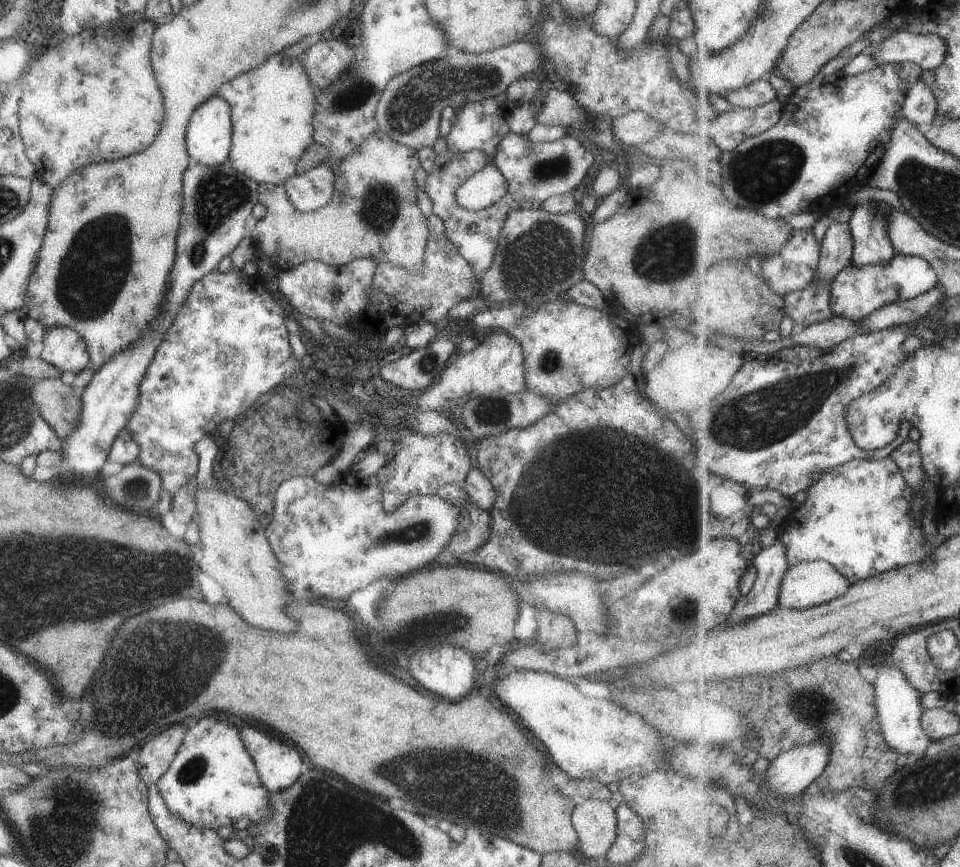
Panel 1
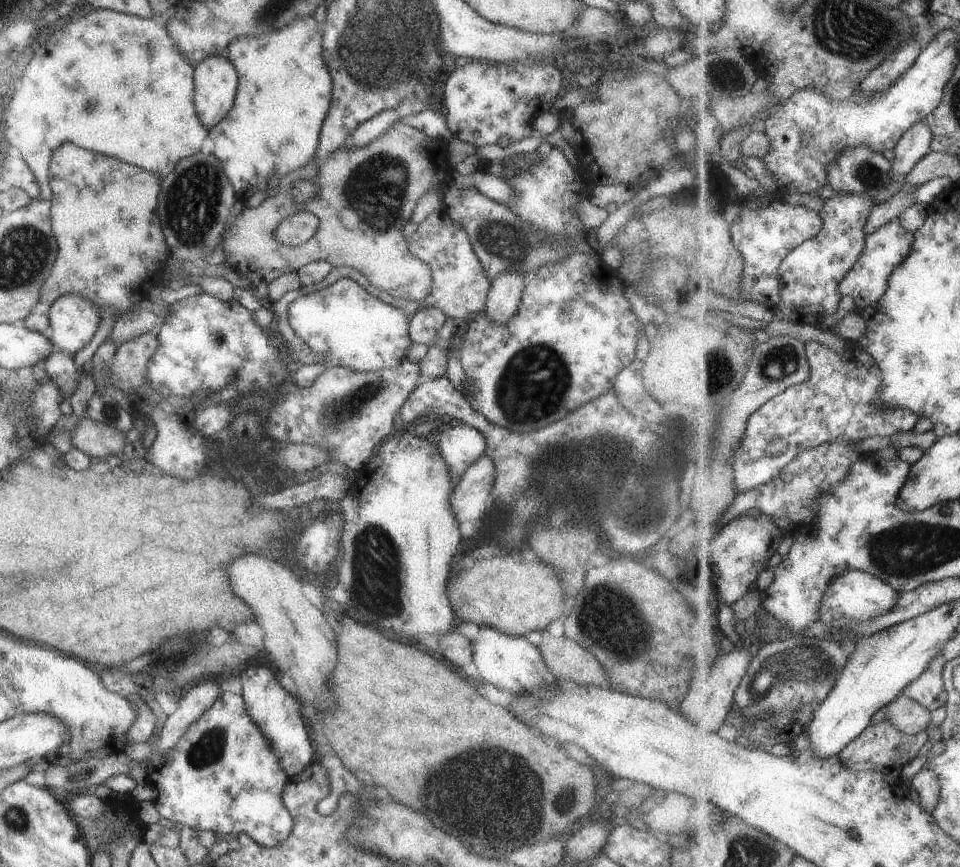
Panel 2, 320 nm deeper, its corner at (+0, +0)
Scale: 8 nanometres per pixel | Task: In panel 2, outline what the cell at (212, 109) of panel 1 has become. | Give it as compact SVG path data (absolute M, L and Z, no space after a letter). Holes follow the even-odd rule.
M225 53L203 57L192 67L192 103L205 131L228 113L238 83L238 74Z

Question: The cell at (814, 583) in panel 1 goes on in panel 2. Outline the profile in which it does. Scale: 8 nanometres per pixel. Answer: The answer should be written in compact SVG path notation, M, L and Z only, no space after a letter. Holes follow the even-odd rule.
M846 570L839 577L830 580L820 616L833 629L842 629L849 623L860 623L891 612L898 605L899 599L900 592L882 578L862 570Z

